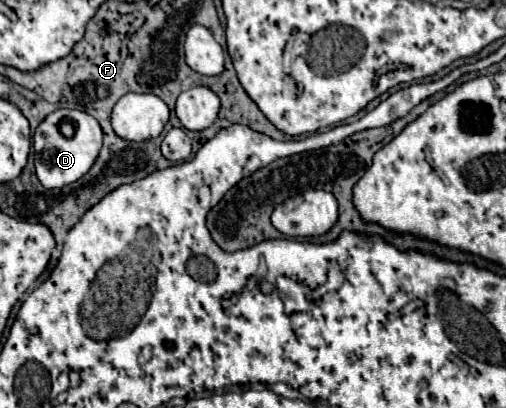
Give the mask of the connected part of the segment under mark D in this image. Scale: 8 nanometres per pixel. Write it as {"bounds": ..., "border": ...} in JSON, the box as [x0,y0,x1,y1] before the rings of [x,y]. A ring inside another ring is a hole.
{"bounds":[34,109,102,189],"border":[[[58,109],[58,111],[50,113],[34,131],[36,177],[46,189],[66,187],[88,173],[88,169],[94,165],[100,149],[102,149],[102,127],[92,115],[88,115],[84,111],[76,111],[76,109]],[[64,119],[68,119],[74,125],[74,137],[70,137],[70,139],[66,139],[60,133],[60,123]]]}

